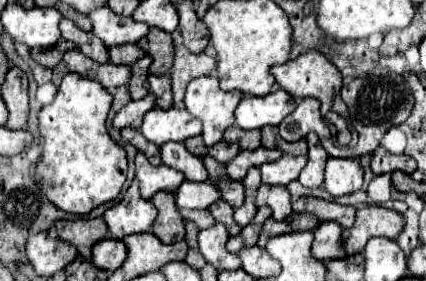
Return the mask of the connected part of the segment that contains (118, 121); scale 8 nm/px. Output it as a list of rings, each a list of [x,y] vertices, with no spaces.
[[[149,93],[147,97],[139,99],[139,101],[129,101],[113,119],[113,127],[115,129],[125,129],[125,127],[131,127],[131,129],[139,129],[141,127],[141,121],[143,121],[143,115],[155,107],[155,97]]]

